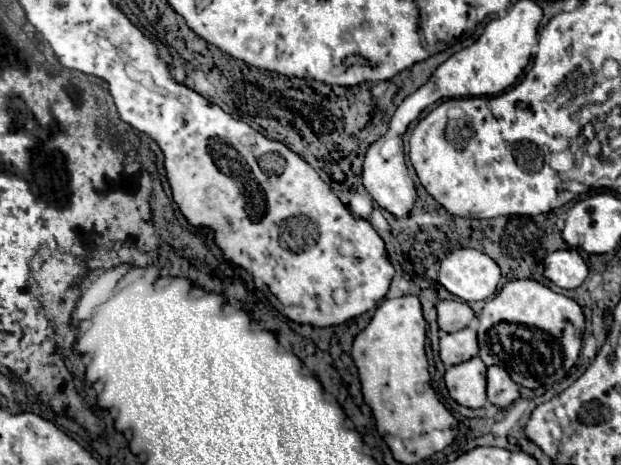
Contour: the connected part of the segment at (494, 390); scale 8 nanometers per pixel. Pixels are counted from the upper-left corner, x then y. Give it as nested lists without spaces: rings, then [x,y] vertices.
[[[487,368],[487,400],[497,408],[507,408],[519,398],[519,386],[509,378],[509,374],[499,368]]]

